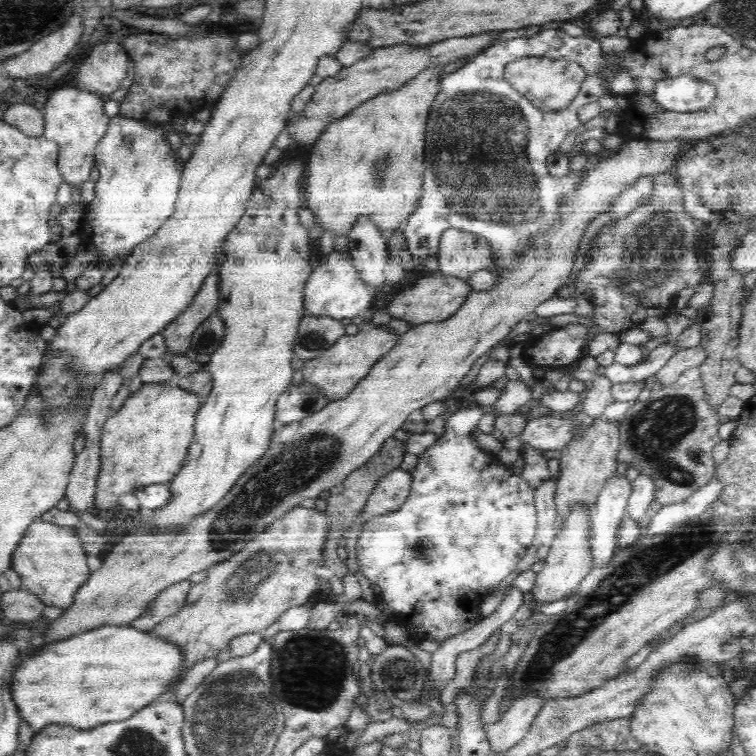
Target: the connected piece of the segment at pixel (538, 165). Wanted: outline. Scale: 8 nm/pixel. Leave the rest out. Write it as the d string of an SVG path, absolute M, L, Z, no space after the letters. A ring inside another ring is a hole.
M560 29L544 30L530 38L500 41L441 81L441 90L433 103L426 126L423 186L415 209L404 222L406 228L402 228L409 252L414 256L434 254L439 249L441 236L449 228L455 228L487 238L492 247L493 266L510 265L514 260L514 252L526 249L535 234L542 233L554 222L559 213L560 198L574 190L582 170L570 170L566 176L557 178L548 173L546 159L557 150L569 132L580 126L578 110L586 104L597 102L604 95L602 80L596 75L596 71L602 68L602 60L599 60L602 52L601 45L593 38L574 38ZM526 56L580 62L588 70L589 75L570 105L564 109L538 109L504 79L506 66ZM424 239L427 240L426 245L422 244Z

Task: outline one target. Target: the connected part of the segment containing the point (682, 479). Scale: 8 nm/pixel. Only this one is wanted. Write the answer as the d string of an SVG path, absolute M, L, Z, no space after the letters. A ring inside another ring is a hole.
M699 368L686 369L669 388L651 392L649 401L635 401L620 421L621 446L618 448L617 461L626 462L627 468L632 466L639 474L650 476L655 486L655 499L661 506L684 502L716 478L718 465L713 459L713 451L723 441L718 435L722 423L718 421L716 410L710 408Z

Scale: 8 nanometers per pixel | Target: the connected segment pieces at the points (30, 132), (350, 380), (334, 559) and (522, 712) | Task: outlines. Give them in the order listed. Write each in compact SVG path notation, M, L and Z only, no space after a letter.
M17 100L16 104L4 106L3 119L14 127L21 129L28 136L42 136L45 120L42 112L30 104Z
M374 326L368 334L360 332L360 334L354 334L354 336L341 336L319 357L305 361L305 365L301 368L303 380L310 385L320 387L328 402L334 401L334 397L343 399L365 378L374 364L391 348L394 348L400 337L400 335L394 334L386 328L378 328L378 326Z
M393 436L388 440L385 440L385 443L382 444L382 448L374 455L370 457L370 460L357 468L348 475L348 478L342 482L342 484L337 484L334 488L329 490L330 495L327 498L327 512L329 516L333 518L333 535L329 537L329 543L325 544L324 556L328 564L336 564L336 566L342 566L340 568L340 574L346 574L346 562L340 562L340 558L337 555L336 549L342 546L341 534L346 533L350 530L351 526L355 521L355 518L361 511L364 509L370 492L372 488L376 486L384 475L386 475L391 470L399 468L402 459L406 455L404 452L404 442L395 439Z
M530 691L516 699L495 723L486 723L483 726L487 734L491 750L501 753L506 749L515 747L534 724L537 714L547 700L544 696Z

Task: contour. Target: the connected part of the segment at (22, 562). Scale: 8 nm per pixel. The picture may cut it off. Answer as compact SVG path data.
M32 522L18 542L18 548L11 557L11 568L18 574L22 589L36 595L46 606L67 609L74 595L90 577L91 571L86 565L87 553L74 528L43 522Z

